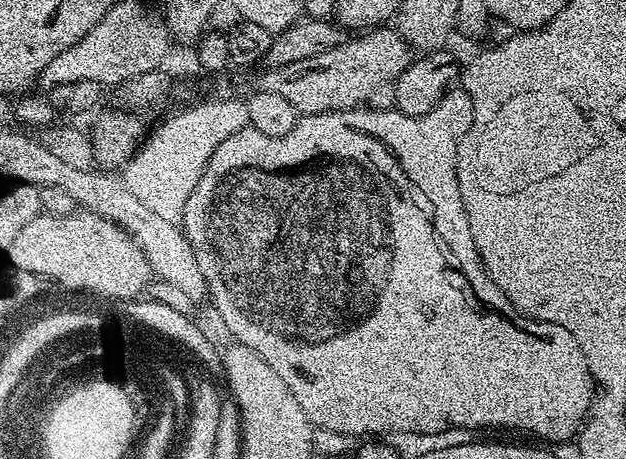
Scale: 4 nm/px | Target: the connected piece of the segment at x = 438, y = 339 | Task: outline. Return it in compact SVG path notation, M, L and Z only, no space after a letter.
M461 86L452 87L434 110L424 115L425 134L427 134L427 186L425 186L425 194L427 194L433 208L411 208L411 206L407 208L407 206L401 206L401 202L397 204L395 194L391 198L391 186L393 188L399 186L397 176L403 174L403 168L401 168L399 160L395 160L395 158L389 160L389 156L387 156L389 144L383 138L379 138L379 136L375 136L367 130L343 126L343 122L339 122L335 118L339 118L339 111L300 115L298 122L293 126L293 130L289 130L289 134L285 134L281 138L269 138L250 126L243 128L237 134L225 138L225 142L221 142L221 146L217 146L217 150L213 150L213 158L209 158L193 194L189 194L189 198L183 207L181 228L193 246L197 256L197 266L201 268L201 274L205 276L207 283L207 296L209 301L211 300L212 306L215 307L216 314L223 319L224 326L235 335L234 339L238 343L244 344L249 350L257 353L275 371L277 378L281 378L281 382L285 382L285 386L289 386L293 398L297 398L297 406L301 406L301 410L305 410L305 414L311 419L312 425L316 429L324 428L327 432L340 432L343 436L363 436L359 438L375 438L383 434L379 432L391 431L424 432L425 435L431 436L434 432L447 432L450 428L504 428L507 432L524 432L527 436L536 436L539 439L536 441L539 442L547 442L543 440L567 440L571 435L574 437L580 431L584 421L588 419L593 401L597 396L597 381L589 370L586 354L583 353L583 349L573 338L573 334L569 334L569 330L565 330L565 326L557 326L553 322L541 322L535 320L532 316L524 316L523 313L517 311L513 302L509 302L509 298L505 298L505 294L501 294L501 290L493 282L493 278L489 278L489 274L479 258L477 246L473 242L473 234L469 230L469 218L465 214L465 202L461 198L461 186L457 178L457 162L459 161L461 138L466 136L467 131L473 126L473 98L469 98L469 94Z

